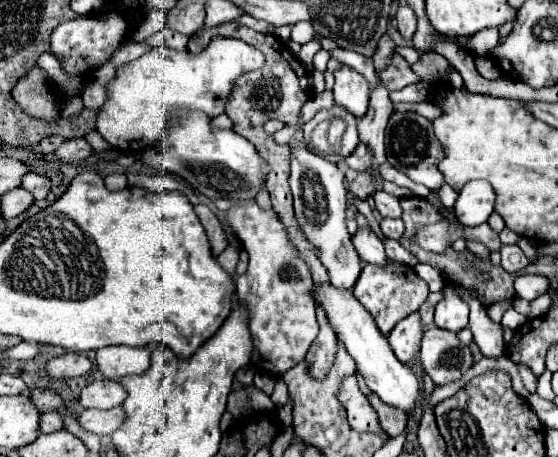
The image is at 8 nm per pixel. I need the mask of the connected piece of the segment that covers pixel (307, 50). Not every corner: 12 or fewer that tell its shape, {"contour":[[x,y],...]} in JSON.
{"contour":[[319,41],[301,45],[299,59],[311,67],[313,55],[321,49]]}

